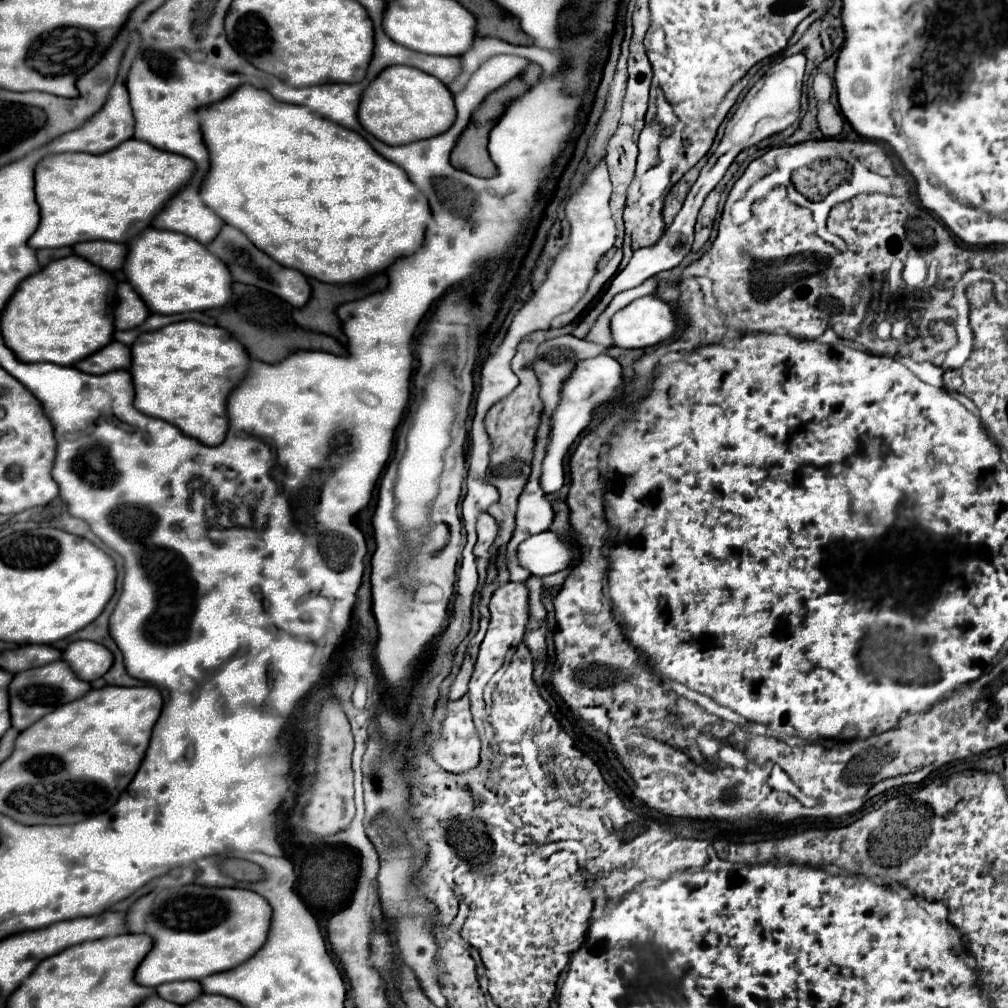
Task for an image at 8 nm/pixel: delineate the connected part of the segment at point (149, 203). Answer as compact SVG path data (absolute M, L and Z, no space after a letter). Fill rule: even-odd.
M135 138L99 156L83 154L83 152L45 156L35 166L35 194L37 194L37 204L41 208L41 222L27 244L37 250L37 248L73 246L87 240L129 242L133 236L145 230L153 222L153 218L161 212L161 208L167 204L167 200L187 184L193 170L195 166L191 160L173 152L163 152Z

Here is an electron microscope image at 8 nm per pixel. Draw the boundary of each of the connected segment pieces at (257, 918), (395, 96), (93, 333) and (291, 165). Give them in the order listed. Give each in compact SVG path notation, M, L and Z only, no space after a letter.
M173 884L153 890L127 910L127 932L149 934L153 948L139 964L135 982L155 988L175 980L201 980L249 960L267 940L271 908L253 890Z
M411 66L385 68L361 94L359 122L377 140L391 146L409 144L445 132L455 122L455 104L449 88L431 74Z
M79 256L53 260L17 286L15 294L1 312L1 336L7 348L11 348L21 362L53 362L61 366L73 366L113 340L113 298L115 280L109 274L105 276L103 268Z
M243 84L243 88L237 88L237 92L231 92L231 96L227 96L227 100L219 100L219 104L207 104L207 108L199 108L197 116L199 116L203 142L207 144L209 162L211 162L211 168L199 190L201 200L211 210L215 210L225 224L239 228L259 250L267 252L275 262L279 262L287 268L295 268L295 270L303 272L305 276L321 280L321 282L349 284L349 282L363 280L371 274L383 272L387 266L393 264L395 258L409 256L411 252L417 252L419 246L423 244L425 226L431 216L427 198L417 190L415 184L411 184L411 180L407 178L403 168L399 168L399 166L391 164L389 160L385 160L383 156L379 156L365 142L365 138L359 136L357 132L351 132L349 128L343 128L327 118L321 118L315 112L307 112L307 108L303 108L303 106L277 102L267 90L259 90L259 88L255 90L251 84L247 84L247 86Z

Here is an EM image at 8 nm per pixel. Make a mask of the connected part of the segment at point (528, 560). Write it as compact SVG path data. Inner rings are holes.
M547 530L523 540L523 544L519 544L517 556L519 564L533 576L549 576L569 566L571 546L555 532Z

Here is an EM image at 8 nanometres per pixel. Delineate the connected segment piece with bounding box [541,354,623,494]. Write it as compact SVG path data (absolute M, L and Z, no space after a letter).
M607 354L581 360L571 370L571 376L567 376L567 380L563 382L561 400L559 400L555 412L551 414L551 432L549 432L547 452L545 452L543 466L541 466L541 488L547 494L557 492L563 486L563 480L565 480L563 458L565 458L569 446L573 444L573 440L589 426L593 408L599 406L599 404L603 404L603 402L615 400L617 398L617 392L621 388L621 382L623 382L621 380L621 366L619 366L617 360L613 360Z

